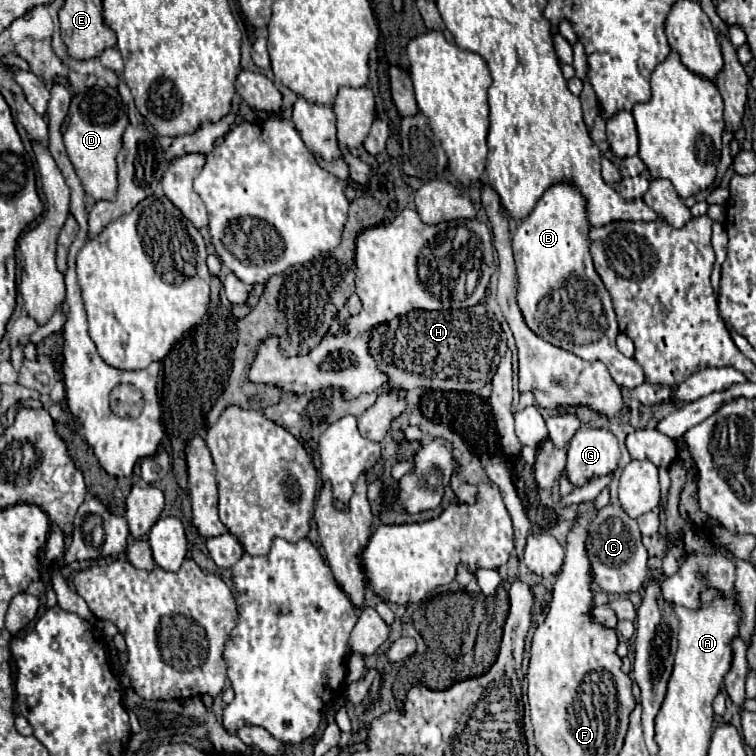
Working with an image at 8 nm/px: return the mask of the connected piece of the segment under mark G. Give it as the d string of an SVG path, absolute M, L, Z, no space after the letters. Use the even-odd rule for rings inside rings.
M582 424L570 440L566 476L572 484L584 486L594 476L604 476L616 470L620 446L612 432Z

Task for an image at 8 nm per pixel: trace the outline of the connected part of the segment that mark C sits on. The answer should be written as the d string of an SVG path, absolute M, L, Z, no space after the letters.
M608 504L598 510L590 524L586 540L588 558L592 562L594 584L598 584L608 594L642 594L644 582L648 580L648 554L642 546L638 524L630 518L618 504Z

